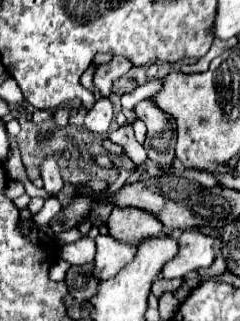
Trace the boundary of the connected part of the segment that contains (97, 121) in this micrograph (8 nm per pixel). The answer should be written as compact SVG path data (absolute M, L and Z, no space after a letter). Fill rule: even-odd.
M100 98L92 110L88 110L84 118L84 128L90 132L104 132L112 122L112 102L108 98ZM104 128L104 130L102 130Z

